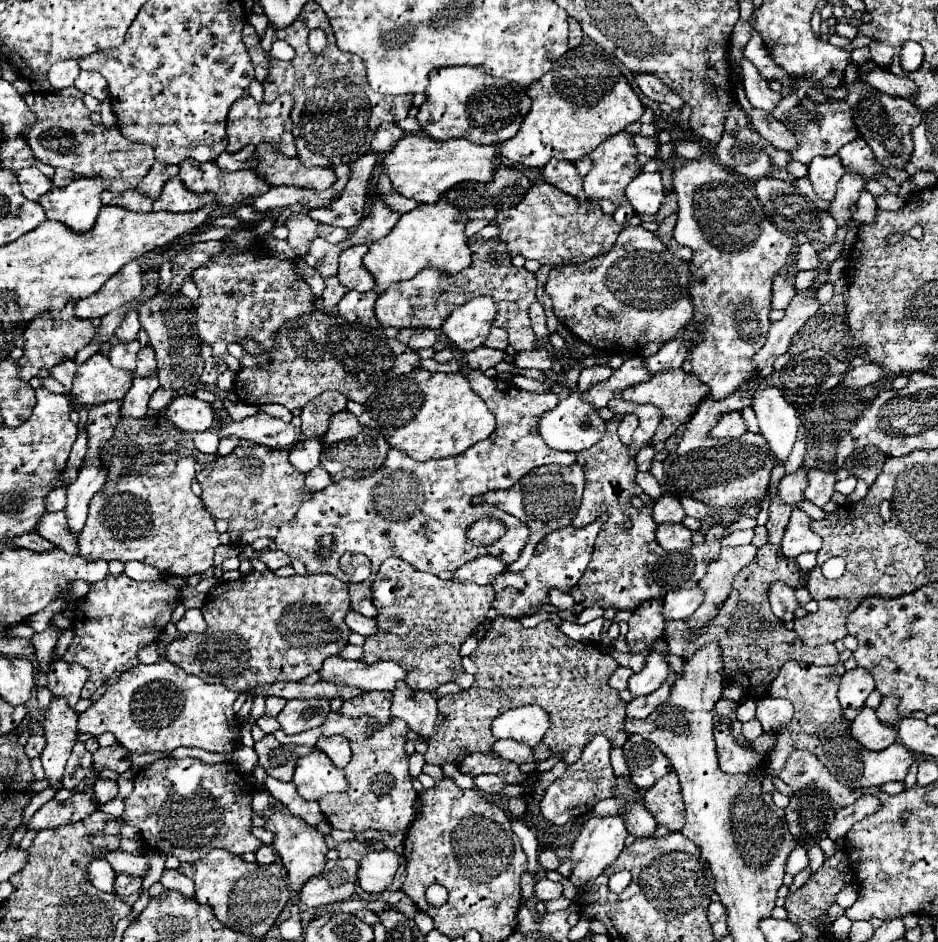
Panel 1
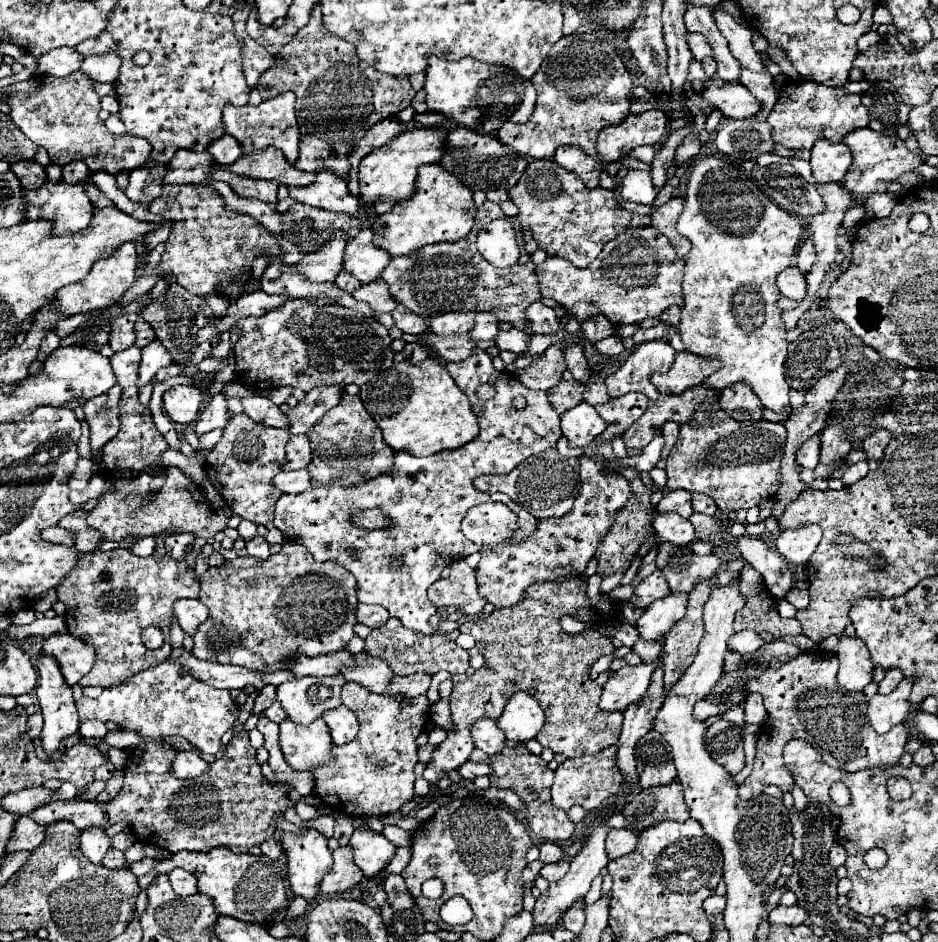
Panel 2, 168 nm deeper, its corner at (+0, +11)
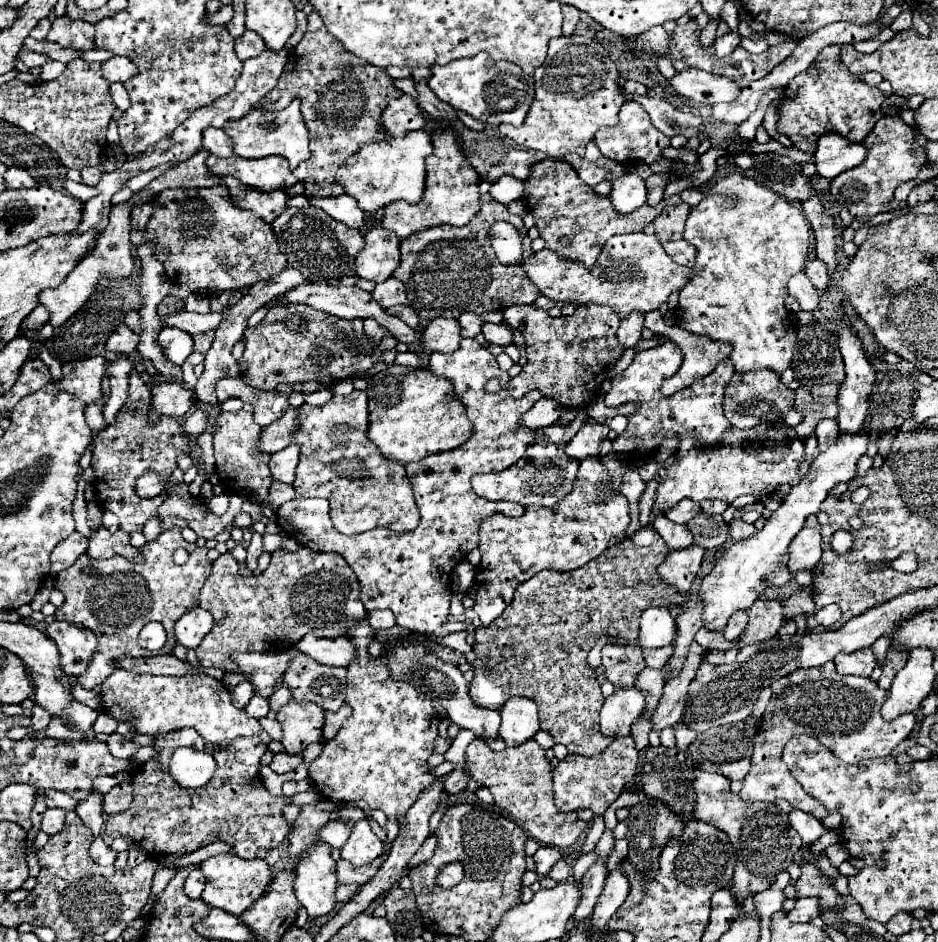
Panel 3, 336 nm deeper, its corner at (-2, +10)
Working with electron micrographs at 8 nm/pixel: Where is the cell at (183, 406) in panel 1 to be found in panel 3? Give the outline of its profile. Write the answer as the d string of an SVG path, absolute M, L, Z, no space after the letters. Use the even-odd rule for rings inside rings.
M161 383L151 391L149 421L157 423L161 417L183 417L193 407L193 393L181 383Z

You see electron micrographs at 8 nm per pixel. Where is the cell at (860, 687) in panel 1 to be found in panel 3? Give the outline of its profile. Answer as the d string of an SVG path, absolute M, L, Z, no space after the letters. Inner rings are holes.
M861 649L855 653L839 653L835 657L837 671L843 675L863 675L869 677L873 673L873 667L877 665L877 659L871 649Z

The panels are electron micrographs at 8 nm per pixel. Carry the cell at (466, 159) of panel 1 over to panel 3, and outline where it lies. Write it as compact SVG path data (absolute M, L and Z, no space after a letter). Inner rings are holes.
M423 129L409 131L405 137L395 137L393 141L363 143L359 145L359 151L341 165L335 181L343 185L345 193L355 197L359 209L367 213L375 213L377 209L399 199L407 203L419 203L423 197L423 159L431 153L431 135Z

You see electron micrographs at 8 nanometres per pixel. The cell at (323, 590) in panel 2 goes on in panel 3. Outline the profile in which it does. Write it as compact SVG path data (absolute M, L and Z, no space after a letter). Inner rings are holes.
M301 545L293 553L275 551L269 567L259 575L241 577L237 569L239 563L231 553L221 555L200 591L199 606L215 619L211 633L197 647L197 657L205 667L233 671L231 653L281 651L311 631L341 637L355 619L367 613L359 599L359 581L339 553L319 553Z

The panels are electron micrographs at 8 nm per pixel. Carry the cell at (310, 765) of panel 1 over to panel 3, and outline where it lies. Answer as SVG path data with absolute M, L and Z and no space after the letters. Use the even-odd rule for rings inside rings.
M289 701L277 711L277 721L283 727L283 747L287 753L297 755L307 745L321 741L323 709L309 701Z

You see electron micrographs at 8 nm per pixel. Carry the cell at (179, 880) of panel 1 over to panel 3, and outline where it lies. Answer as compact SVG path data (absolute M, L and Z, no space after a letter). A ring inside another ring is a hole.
M193 869L185 881L185 893L191 899L199 899L205 889L205 875L199 869Z

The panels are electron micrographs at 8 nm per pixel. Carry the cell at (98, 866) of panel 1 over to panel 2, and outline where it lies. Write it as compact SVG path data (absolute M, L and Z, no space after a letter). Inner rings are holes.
M87 828L81 832L81 852L93 864L101 864L109 848L109 838L99 828Z

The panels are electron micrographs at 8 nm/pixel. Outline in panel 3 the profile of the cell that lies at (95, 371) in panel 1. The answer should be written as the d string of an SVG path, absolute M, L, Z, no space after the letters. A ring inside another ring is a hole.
M89 357L63 365L63 379L57 383L67 393L73 393L83 403L93 403L101 397L101 379L105 373L103 357Z

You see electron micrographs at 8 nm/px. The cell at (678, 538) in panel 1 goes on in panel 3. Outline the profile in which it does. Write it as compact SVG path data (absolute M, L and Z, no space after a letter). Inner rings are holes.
M661 513L655 517L653 527L663 537L663 541L667 543L669 549L685 549L685 547L693 545L693 533L687 529L687 525L677 525Z

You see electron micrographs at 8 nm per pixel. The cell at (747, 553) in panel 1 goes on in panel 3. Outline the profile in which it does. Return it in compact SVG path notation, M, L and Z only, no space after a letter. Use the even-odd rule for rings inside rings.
M691 643L691 649L689 649L689 655L685 659L681 673L665 683L659 707L655 709L655 713L651 717L655 731L671 727L681 719L683 707L685 707L685 697L687 697L687 687L693 681L697 665L703 661L703 655L705 655L705 649L697 643Z

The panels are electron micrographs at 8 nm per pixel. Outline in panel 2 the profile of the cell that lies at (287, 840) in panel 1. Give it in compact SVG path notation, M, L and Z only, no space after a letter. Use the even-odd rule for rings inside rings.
M307 828L303 834L281 832L281 844L287 854L289 884L293 894L307 900L315 898L321 878L331 870L333 864L327 838L321 832Z

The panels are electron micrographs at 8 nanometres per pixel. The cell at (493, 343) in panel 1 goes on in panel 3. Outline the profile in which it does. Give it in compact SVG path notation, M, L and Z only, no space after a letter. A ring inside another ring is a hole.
M463 313L457 319L457 323L461 325L461 337L475 337L477 333L481 333L481 325L483 325L479 315L475 313Z

